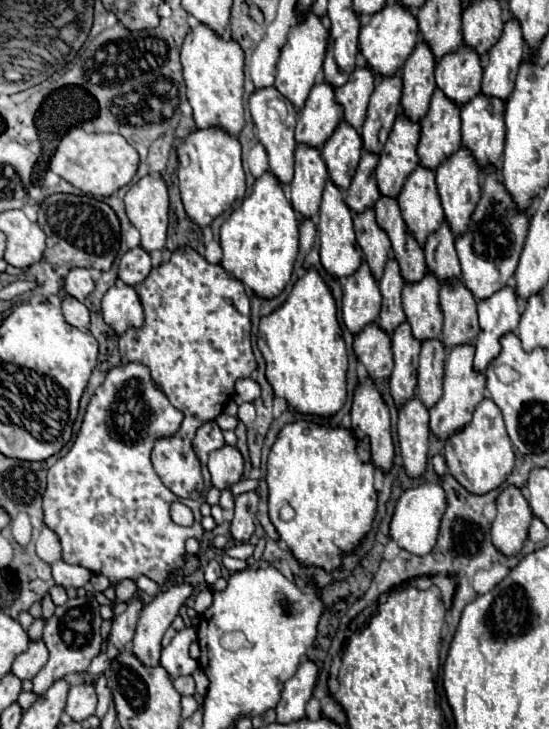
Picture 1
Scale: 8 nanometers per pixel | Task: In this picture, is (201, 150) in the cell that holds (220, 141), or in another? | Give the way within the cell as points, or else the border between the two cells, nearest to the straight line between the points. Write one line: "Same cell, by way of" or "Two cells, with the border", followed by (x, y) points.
Same cell, by way of (209, 141)

